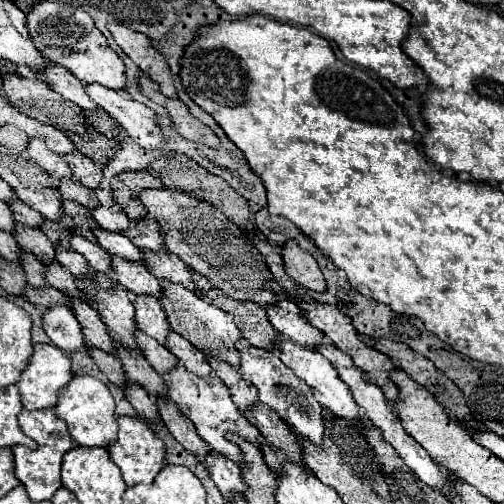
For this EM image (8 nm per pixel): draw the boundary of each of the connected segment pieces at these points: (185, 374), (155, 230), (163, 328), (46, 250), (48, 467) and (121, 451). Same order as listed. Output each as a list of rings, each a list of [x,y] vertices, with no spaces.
[[[178,365],[178,369],[166,373],[164,377],[166,385],[168,385],[168,397],[182,409],[182,413],[194,423],[198,435],[202,435],[202,439],[218,453],[218,455],[224,455],[226,459],[238,463],[238,465],[246,465],[244,457],[242,457],[242,451],[238,449],[236,443],[228,441],[226,439],[226,433],[234,433],[250,443],[258,443],[262,445],[264,437],[260,435],[260,431],[236,409],[236,405],[232,403],[230,399],[230,391],[228,387],[212,373],[210,379],[202,379],[202,377],[196,377],[192,375],[190,371],[186,371],[184,365]]]
[[[142,219],[136,225],[132,225],[124,233],[134,245],[138,245],[142,251],[166,251],[164,233],[160,231],[160,223],[154,219]]]
[[[136,295],[132,303],[136,307],[136,321],[138,321],[140,331],[154,337],[160,345],[166,345],[166,337],[172,331],[172,327],[168,323],[166,311],[160,305],[160,301],[156,297]]]
[[[20,225],[18,231],[14,233],[14,239],[20,243],[20,247],[28,253],[34,253],[40,261],[44,261],[46,265],[58,263],[56,261],[56,253],[54,253],[54,245],[52,241],[38,229],[30,229],[26,225]]]
[[[22,409],[22,413],[18,415],[18,423],[20,429],[38,443],[38,449],[28,449],[28,447],[20,447],[14,445],[12,453],[14,453],[14,471],[18,481],[26,487],[26,493],[32,501],[44,501],[50,499],[54,495],[54,491],[62,485],[60,483],[60,463],[62,463],[62,455],[74,447],[74,441],[66,429],[66,423],[60,421],[52,409],[38,409],[38,411],[26,411]]]
[[[118,417],[118,437],[110,441],[108,453],[110,459],[122,469],[122,477],[128,487],[136,483],[152,483],[158,471],[166,465],[164,463],[164,443],[154,435],[146,421],[134,417]]]

